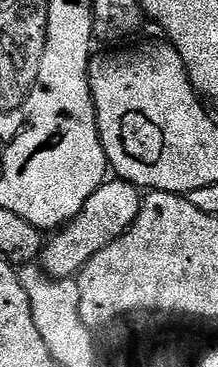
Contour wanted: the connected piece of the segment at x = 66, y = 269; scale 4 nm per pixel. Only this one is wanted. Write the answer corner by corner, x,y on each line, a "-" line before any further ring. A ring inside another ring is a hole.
107,179
88,199
78,217
53,234
42,247
40,266
47,278
70,279
82,272
82,268
104,247
108,247
120,235
124,235
136,223
142,210
143,190
121,179

